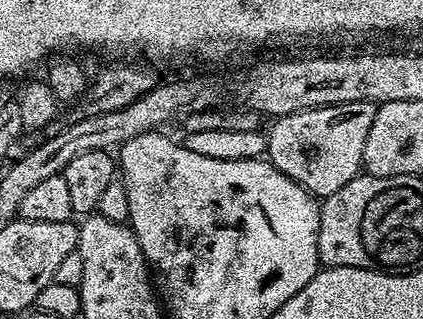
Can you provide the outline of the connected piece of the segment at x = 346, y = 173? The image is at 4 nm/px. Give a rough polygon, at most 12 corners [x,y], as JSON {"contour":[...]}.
{"contour":[[377,106],[277,117],[267,160],[313,197],[361,172]]}

